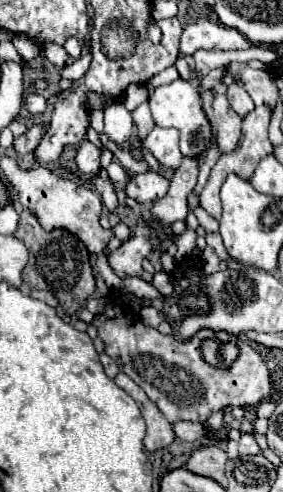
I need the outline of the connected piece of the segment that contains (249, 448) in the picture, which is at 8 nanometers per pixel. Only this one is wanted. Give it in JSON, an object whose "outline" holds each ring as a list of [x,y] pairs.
{"outline":[[[241,433],[239,453],[241,455],[257,455],[257,453],[261,453],[259,445],[257,445],[257,441],[255,441],[255,437],[251,433]]]}

